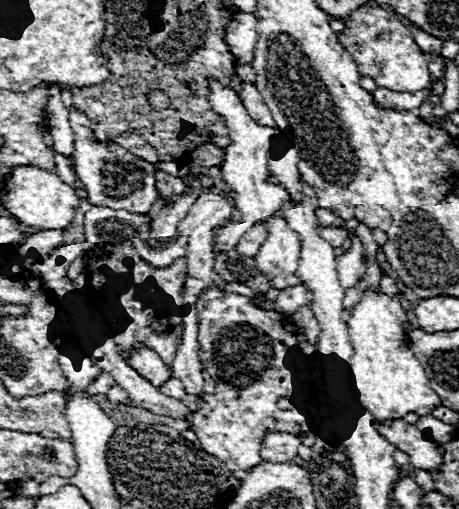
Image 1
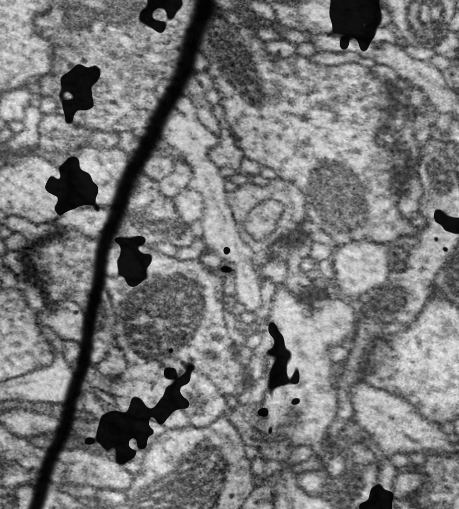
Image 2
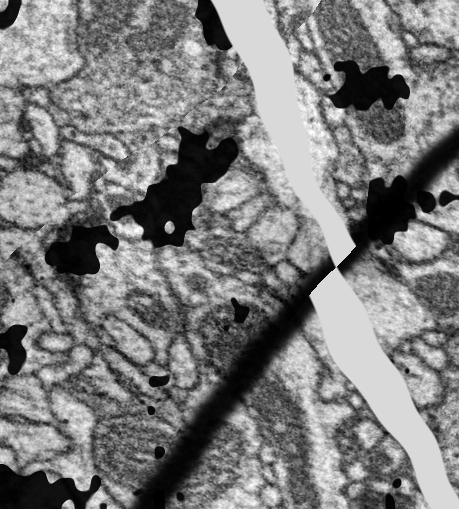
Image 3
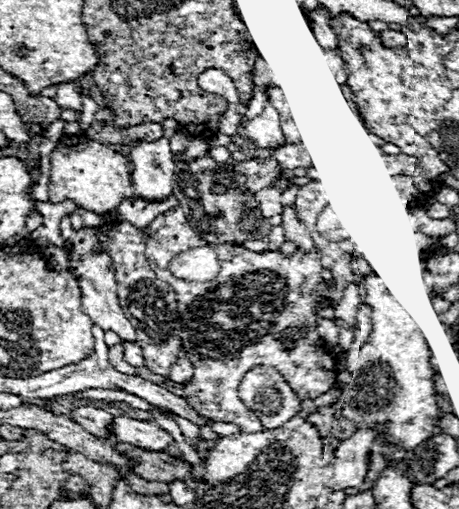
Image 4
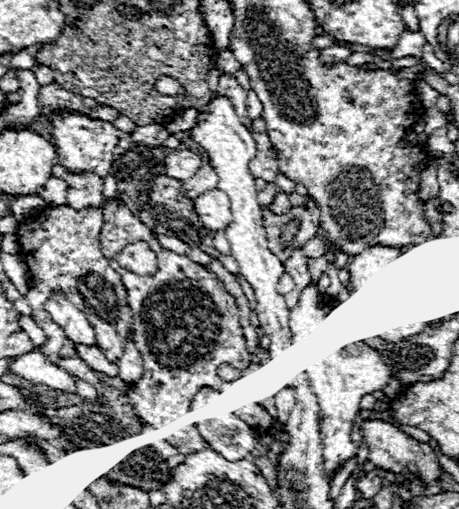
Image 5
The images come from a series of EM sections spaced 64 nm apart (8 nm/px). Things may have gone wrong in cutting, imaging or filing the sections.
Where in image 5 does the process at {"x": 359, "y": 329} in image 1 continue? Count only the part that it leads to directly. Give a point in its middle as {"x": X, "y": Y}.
{"x": 342, "y": 369}

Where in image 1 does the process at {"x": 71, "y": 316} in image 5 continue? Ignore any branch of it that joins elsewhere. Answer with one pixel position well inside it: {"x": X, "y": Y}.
{"x": 152, "y": 367}

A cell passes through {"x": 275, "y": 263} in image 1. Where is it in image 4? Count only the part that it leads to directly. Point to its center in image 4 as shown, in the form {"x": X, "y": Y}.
{"x": 270, "y": 200}

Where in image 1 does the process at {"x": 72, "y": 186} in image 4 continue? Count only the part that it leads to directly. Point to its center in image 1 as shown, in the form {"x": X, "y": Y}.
{"x": 38, "y": 198}

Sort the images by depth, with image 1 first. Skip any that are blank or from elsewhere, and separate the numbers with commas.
1, 3, 5, 2, 4

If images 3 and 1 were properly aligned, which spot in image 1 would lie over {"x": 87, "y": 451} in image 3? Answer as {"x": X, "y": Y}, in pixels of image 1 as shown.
{"x": 103, "y": 464}

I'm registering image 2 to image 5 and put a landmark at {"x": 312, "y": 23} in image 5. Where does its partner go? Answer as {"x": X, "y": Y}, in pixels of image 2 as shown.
{"x": 264, "y": 13}

